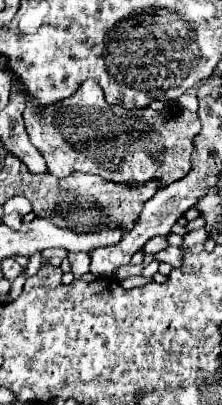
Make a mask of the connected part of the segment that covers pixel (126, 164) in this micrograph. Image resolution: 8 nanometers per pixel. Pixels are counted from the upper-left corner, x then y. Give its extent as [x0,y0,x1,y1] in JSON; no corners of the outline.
[24,78,201,188]

